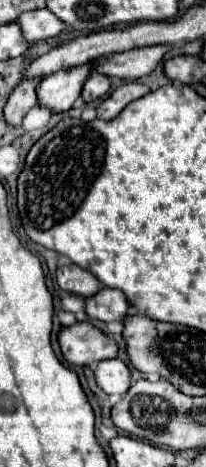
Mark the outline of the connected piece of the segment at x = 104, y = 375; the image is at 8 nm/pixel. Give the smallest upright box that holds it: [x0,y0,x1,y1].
[96,358,132,394]

